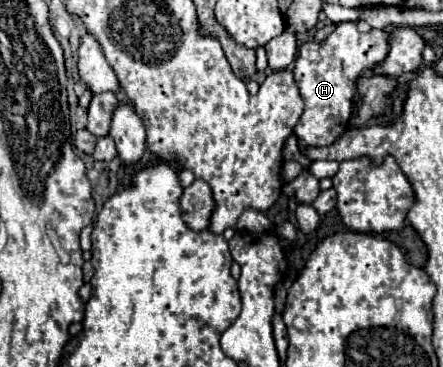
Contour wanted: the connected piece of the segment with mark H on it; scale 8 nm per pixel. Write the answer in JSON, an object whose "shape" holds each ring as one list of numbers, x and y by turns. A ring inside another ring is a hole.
{"shape":[[355,22,337,24,333,34,329,34,327,40,321,44,317,42,301,44,293,68,295,82,305,102,305,112,301,114,295,126,295,134,299,138,301,148,329,146,347,130,357,78,361,76,361,72,377,66,385,56,387,32,371,30,363,34,357,30]]}

